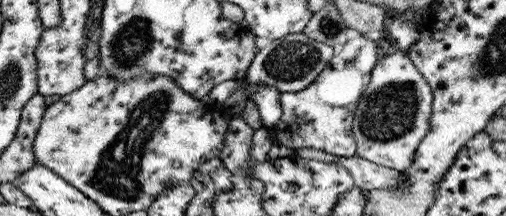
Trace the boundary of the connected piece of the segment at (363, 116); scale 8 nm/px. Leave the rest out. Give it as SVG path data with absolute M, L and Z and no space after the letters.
M397 51L387 57L380 55L371 73L370 85L355 110L353 132L358 142L355 156L401 172L410 168L418 155L419 145L430 133L433 101L430 83L407 53Z

